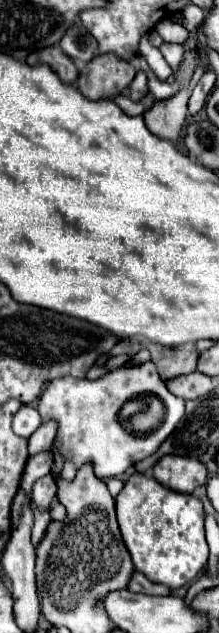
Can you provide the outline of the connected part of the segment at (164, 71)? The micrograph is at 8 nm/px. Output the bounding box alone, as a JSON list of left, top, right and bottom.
[140,33,172,81]

